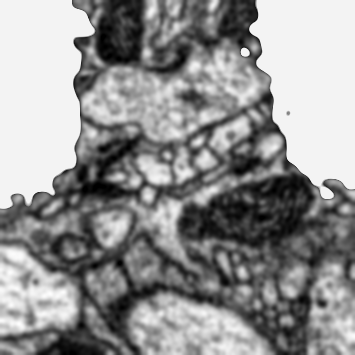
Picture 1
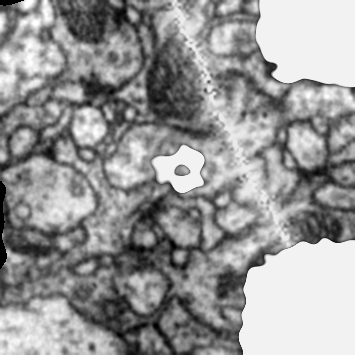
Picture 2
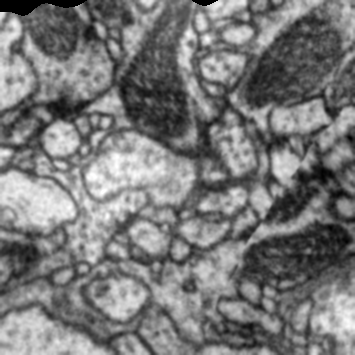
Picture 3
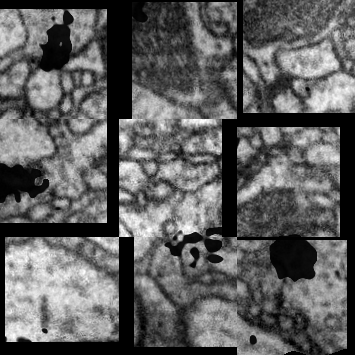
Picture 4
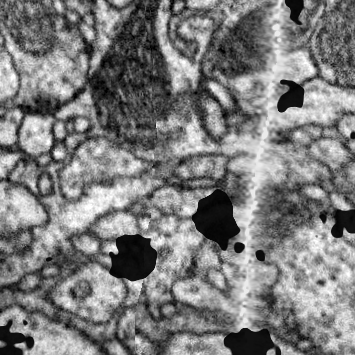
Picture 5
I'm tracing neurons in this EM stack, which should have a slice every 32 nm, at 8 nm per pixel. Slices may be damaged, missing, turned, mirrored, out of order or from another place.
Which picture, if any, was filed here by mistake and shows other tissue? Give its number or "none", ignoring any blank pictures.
none

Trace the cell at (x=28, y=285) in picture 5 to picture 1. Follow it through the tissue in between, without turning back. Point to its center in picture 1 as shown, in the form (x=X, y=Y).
(x=57, y=204)

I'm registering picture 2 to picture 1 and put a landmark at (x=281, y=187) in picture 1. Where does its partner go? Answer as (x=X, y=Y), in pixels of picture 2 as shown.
(x=308, y=222)

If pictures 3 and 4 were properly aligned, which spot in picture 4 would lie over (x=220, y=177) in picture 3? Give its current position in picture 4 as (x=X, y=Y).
(x=203, y=119)

